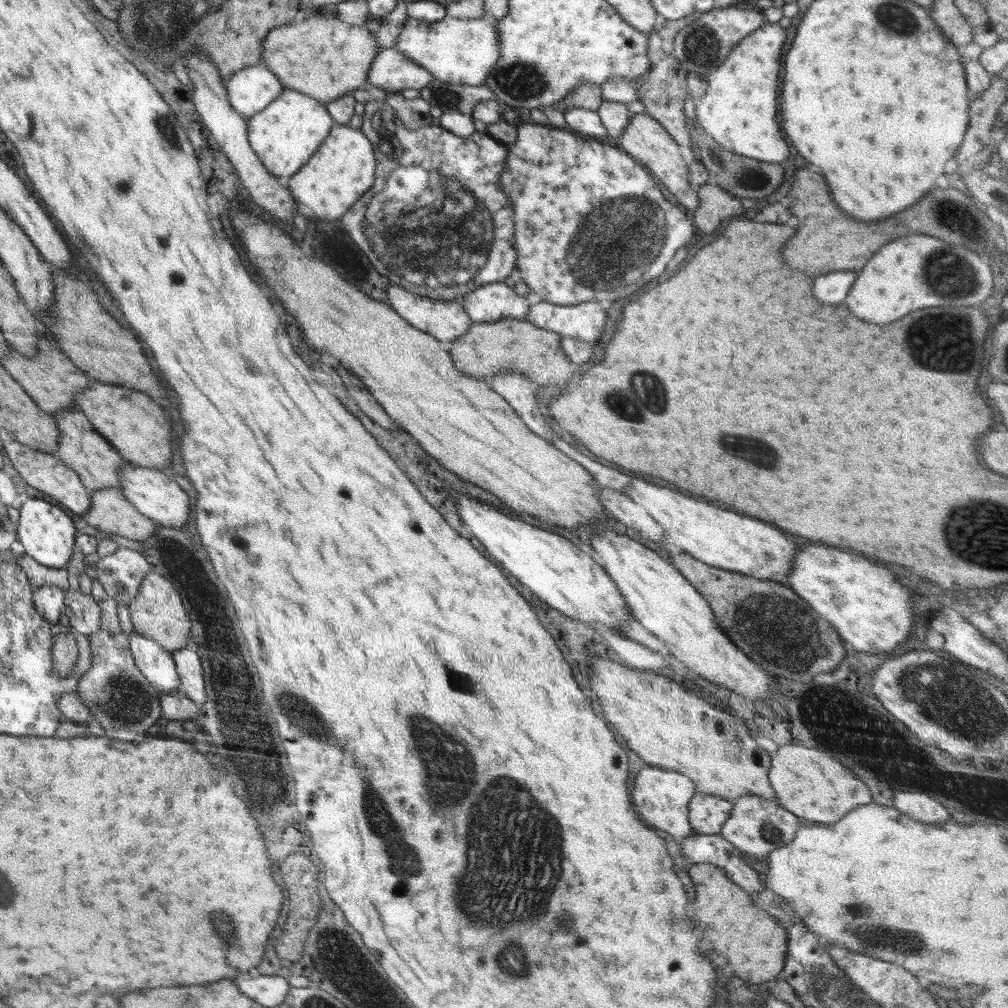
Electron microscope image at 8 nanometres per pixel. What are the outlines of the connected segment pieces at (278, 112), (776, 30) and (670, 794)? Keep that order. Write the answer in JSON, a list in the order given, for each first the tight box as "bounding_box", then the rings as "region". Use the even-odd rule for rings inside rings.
[{"bounding_box":[248,89,335,182],"region":[[[285,89],[268,107],[249,118],[248,141],[266,170],[285,182],[308,162],[335,126],[326,106],[296,90]]]},{"bounding_box":[695,23,790,163],"region":[[[764,23],[760,28],[745,36],[726,56],[724,64],[708,74],[706,94],[700,98],[700,104],[695,106],[696,123],[720,146],[737,155],[751,159],[779,163],[790,156],[785,136],[782,136],[776,114],[778,114],[778,76],[780,76],[780,56],[784,42],[788,38],[785,28],[779,23]]]},{"bounding_box":[631,766,695,842],"region":[[[644,766],[634,781],[631,801],[640,818],[653,830],[660,829],[681,842],[694,833],[688,820],[689,802],[695,795],[695,784],[687,776],[656,766]]]}]

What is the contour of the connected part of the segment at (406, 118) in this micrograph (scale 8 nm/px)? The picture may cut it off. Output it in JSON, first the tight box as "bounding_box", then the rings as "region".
{"bounding_box":[386,93,436,131],"region":[[[399,93],[388,94],[386,101],[399,116],[404,127],[410,131],[436,124],[430,114],[430,105],[421,97],[407,100]]]}

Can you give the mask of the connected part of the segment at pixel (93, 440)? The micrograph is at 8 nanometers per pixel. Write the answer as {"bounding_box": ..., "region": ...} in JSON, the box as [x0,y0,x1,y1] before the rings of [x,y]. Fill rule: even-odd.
{"bounding_box":[52,409,128,493],"region":[[[79,409],[61,410],[52,416],[60,428],[61,440],[59,450],[55,452],[64,464],[75,469],[88,488],[88,493],[103,488],[120,488],[121,466],[128,460],[95,428],[87,416]]]}

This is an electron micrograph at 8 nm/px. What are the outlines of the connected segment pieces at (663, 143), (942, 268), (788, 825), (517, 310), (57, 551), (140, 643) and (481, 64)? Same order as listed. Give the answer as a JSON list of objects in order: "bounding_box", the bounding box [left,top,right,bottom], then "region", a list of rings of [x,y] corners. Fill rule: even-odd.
[{"bounding_box":[618,113,698,212],"region":[[[633,113],[630,117],[628,126],[624,128],[624,133],[618,137],[622,150],[629,155],[638,158],[647,170],[652,170],[651,174],[656,176],[662,184],[668,188],[672,196],[686,206],[689,212],[693,212],[698,208],[698,194],[690,188],[690,164],[686,162],[683,154],[680,152],[679,144],[664,130],[664,127],[646,113]]]},{"bounding_box":[846,234,992,324],"region":[[[910,234],[872,255],[858,272],[846,304],[856,318],[886,324],[928,306],[976,306],[992,294],[992,286],[992,272],[976,252],[926,234]]]},{"bounding_box":[719,794,800,860],"region":[[[747,794],[734,801],[731,815],[719,833],[744,853],[752,854],[758,860],[765,860],[773,850],[794,840],[794,834],[800,824],[798,816],[780,806],[776,799],[768,800],[755,794]]]},{"bounding_box":[459,281,531,323],"region":[[[505,281],[479,286],[459,298],[464,312],[474,323],[502,319],[524,319],[531,307],[526,296],[518,295]]]},{"bounding_box":[18,498,76,569],"region":[[[24,498],[20,500],[18,509],[20,513],[18,540],[23,545],[26,555],[46,567],[58,569],[66,567],[72,556],[72,546],[76,538],[72,518],[68,518],[60,508],[48,504],[41,498]]]},{"bounding_box":[130,632,180,693],"region":[[[134,632],[130,635],[130,649],[135,664],[152,685],[156,685],[162,693],[179,690],[180,676],[170,651],[151,638]]]},{"bounding_box":[395,17,500,86],"region":[[[444,17],[442,20],[426,22],[421,20],[406,19],[398,36],[395,47],[412,60],[412,63],[420,65],[426,71],[432,73],[432,77],[438,81],[466,86],[480,86],[488,80],[488,72],[492,66],[500,62],[499,38],[495,29],[498,19],[493,23],[482,21],[482,17],[476,20],[467,18]]]}]

